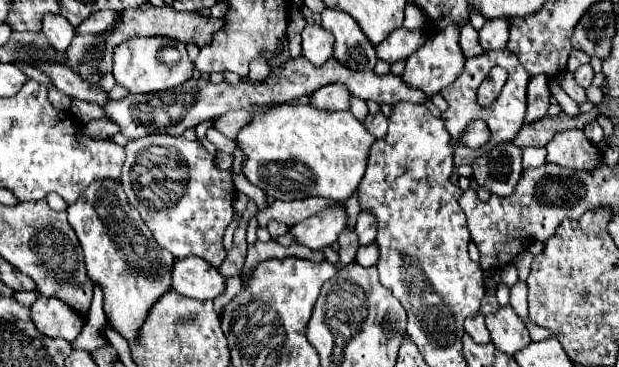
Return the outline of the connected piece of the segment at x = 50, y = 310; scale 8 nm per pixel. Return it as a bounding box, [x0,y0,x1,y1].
[32,295,88,343]

